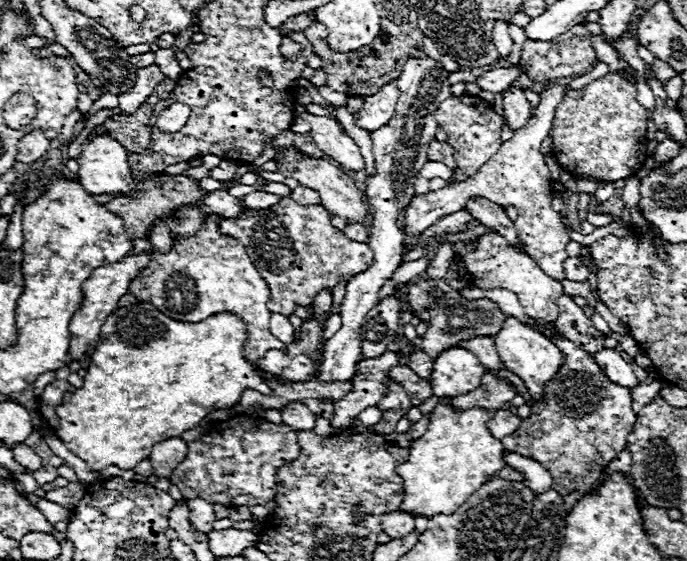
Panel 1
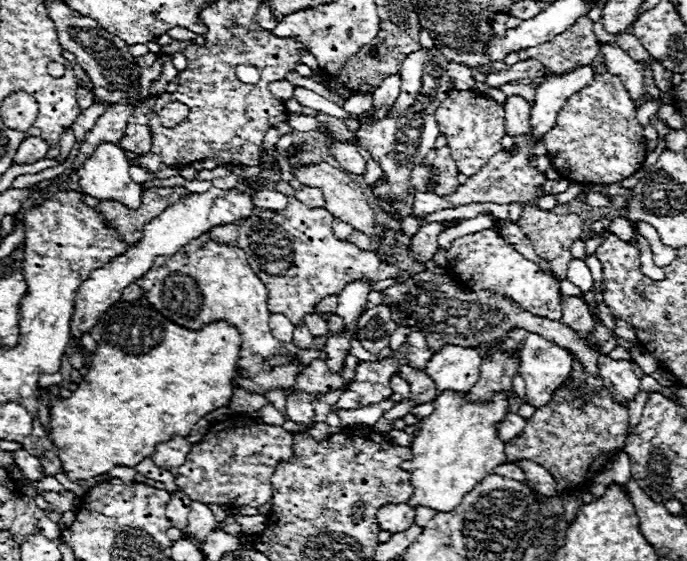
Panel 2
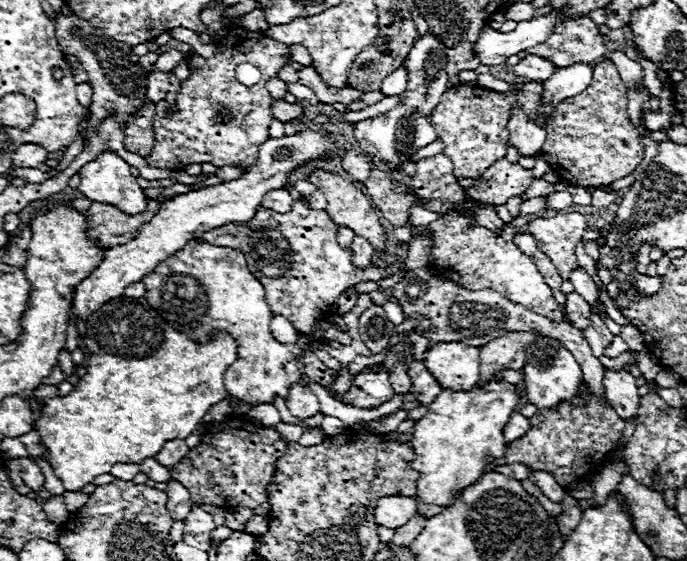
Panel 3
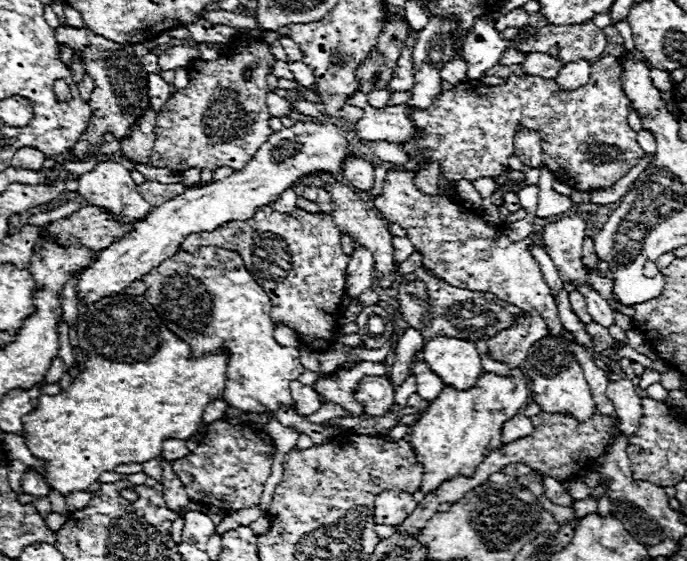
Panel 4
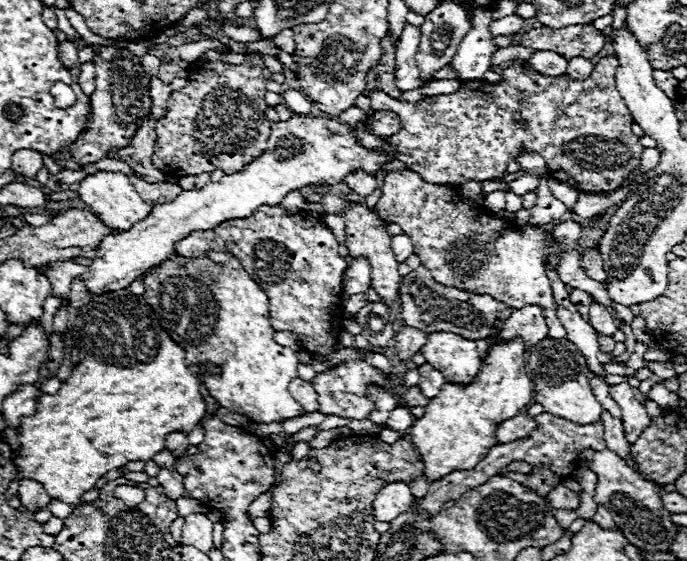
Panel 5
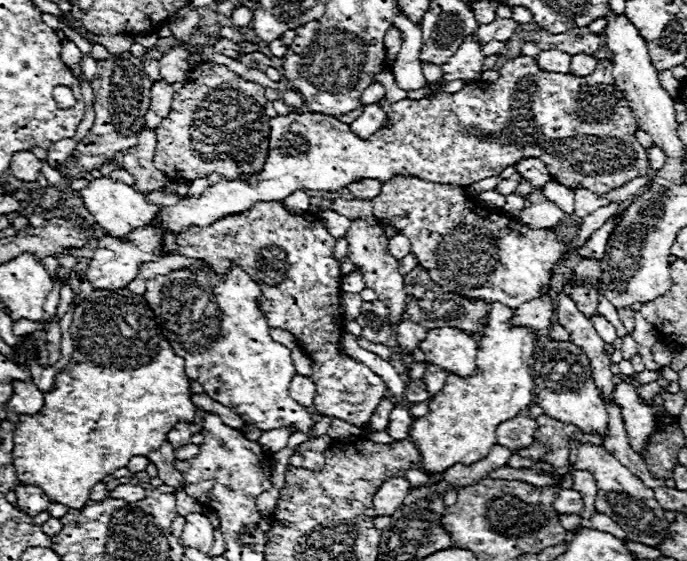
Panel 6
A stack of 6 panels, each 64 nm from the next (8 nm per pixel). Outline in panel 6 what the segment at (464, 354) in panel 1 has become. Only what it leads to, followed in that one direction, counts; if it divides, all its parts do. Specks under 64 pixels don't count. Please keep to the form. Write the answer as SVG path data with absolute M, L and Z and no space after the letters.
M434 328L418 346L426 362L436 364L448 372L470 376L476 370L478 344L470 334L458 328Z

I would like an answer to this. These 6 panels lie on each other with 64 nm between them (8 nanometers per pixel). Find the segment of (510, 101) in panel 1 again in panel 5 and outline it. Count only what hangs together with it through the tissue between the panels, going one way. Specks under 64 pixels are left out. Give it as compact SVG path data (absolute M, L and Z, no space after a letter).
M536 152L520 154L520 156L516 158L516 162L518 162L520 170L524 170L524 172L528 172L528 174L534 174L538 180L544 178L544 176L548 176L546 162L544 162L544 158L542 158L540 154L536 154Z

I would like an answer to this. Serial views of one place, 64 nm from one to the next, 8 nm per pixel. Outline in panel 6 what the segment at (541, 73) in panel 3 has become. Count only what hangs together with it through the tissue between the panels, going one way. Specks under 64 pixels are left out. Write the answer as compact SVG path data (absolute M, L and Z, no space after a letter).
M542 50L536 56L536 62L546 72L570 72L572 56L568 56L566 52L558 52L558 50Z

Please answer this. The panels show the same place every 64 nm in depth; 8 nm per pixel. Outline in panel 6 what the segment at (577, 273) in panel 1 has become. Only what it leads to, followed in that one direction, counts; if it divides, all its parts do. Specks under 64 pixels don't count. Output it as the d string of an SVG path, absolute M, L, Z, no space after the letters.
M592 316L590 320L592 320L598 336L600 336L606 344L614 344L614 340L616 340L616 330L614 330L614 326L612 326L608 320L600 318L600 316Z

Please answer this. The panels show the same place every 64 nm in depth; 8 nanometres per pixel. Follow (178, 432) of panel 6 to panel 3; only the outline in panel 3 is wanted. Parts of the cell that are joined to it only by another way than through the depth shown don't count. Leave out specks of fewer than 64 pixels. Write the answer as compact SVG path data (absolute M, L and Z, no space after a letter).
M176 438L176 440L168 440L162 450L156 454L156 460L166 466L166 468L172 468L172 464L178 464L186 454L190 452L190 448L186 446L184 440Z

